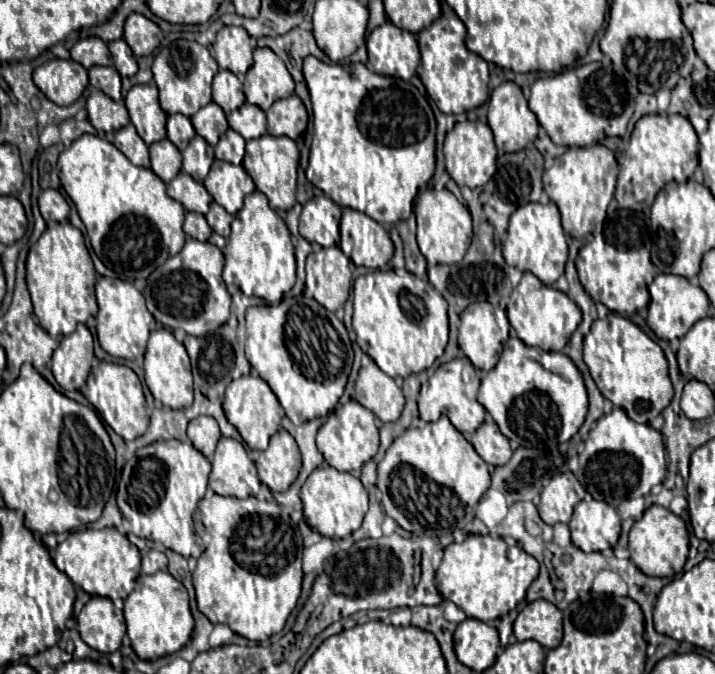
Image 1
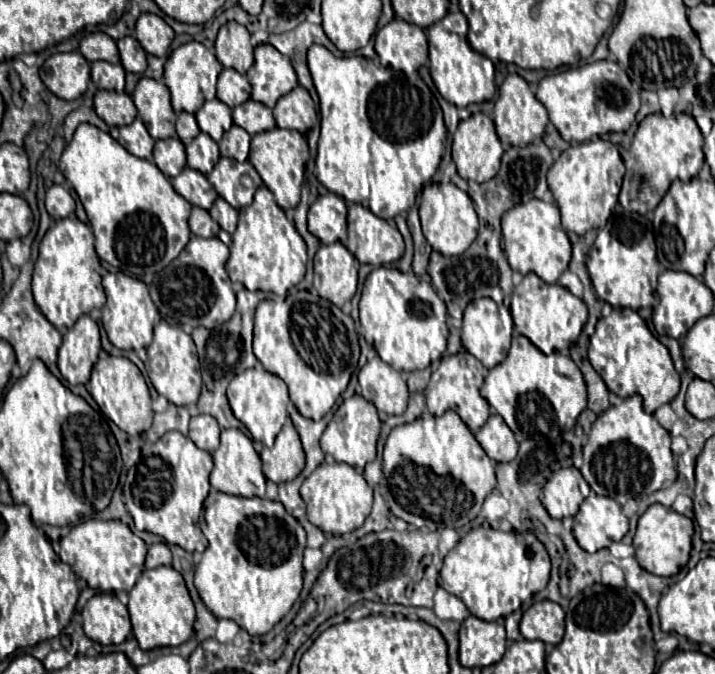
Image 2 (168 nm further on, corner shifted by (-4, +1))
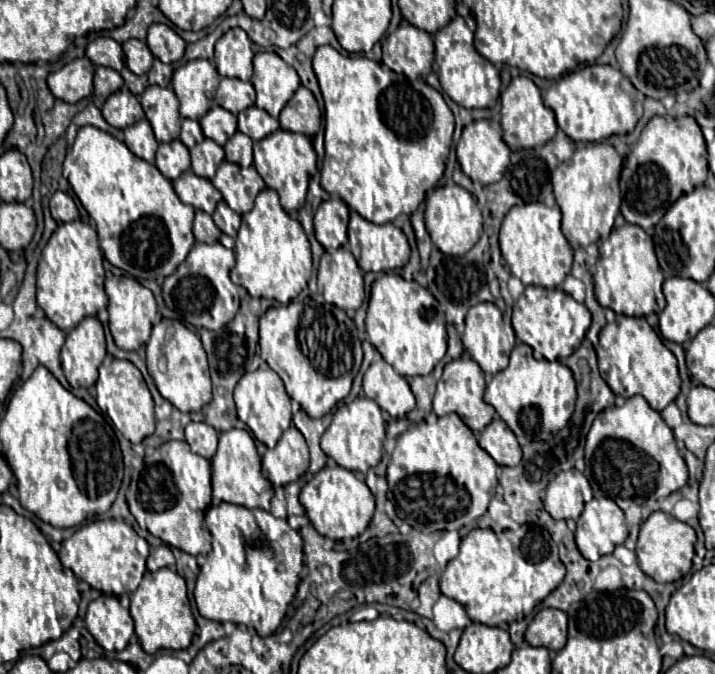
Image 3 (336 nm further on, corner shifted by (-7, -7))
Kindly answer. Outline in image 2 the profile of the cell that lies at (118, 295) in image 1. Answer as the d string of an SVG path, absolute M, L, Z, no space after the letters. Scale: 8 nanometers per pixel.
M105 273L102 277L102 285L105 287L106 301L103 305L103 327L107 331L109 341L119 349L141 349L147 347L153 339L153 323L161 318L155 307L149 289L143 281L133 279L125 273Z

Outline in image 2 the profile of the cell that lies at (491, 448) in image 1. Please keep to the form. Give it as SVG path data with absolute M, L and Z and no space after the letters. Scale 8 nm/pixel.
M493 413L487 423L475 433L475 439L479 441L483 451L497 463L513 461L517 457L519 443L515 441L513 431L509 431L507 423L497 413Z

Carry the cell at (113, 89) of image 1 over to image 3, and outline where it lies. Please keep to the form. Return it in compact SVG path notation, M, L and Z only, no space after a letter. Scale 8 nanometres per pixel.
M96 67L96 75L94 75L94 95L98 99L108 99L112 93L116 93L118 89L122 89L124 79L118 71L108 69L108 67Z

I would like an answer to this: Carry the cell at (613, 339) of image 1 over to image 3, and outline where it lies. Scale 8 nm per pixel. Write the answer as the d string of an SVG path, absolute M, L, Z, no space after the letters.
M616 315L616 319L600 331L596 353L602 379L616 395L624 399L632 395L644 395L654 411L662 411L680 393L676 357L668 351L644 317Z

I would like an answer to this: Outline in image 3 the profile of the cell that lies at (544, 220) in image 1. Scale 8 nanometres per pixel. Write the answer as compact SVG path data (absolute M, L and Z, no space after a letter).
M542 203L516 205L508 211L500 229L500 249L514 277L524 285L554 289L562 285L572 269L572 247L560 229L560 209Z

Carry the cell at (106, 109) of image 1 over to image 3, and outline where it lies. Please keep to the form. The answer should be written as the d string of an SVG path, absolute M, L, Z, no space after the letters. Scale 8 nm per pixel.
M124 87L106 99L102 107L102 117L106 119L108 125L116 129L126 129L144 119L144 111L138 99Z

